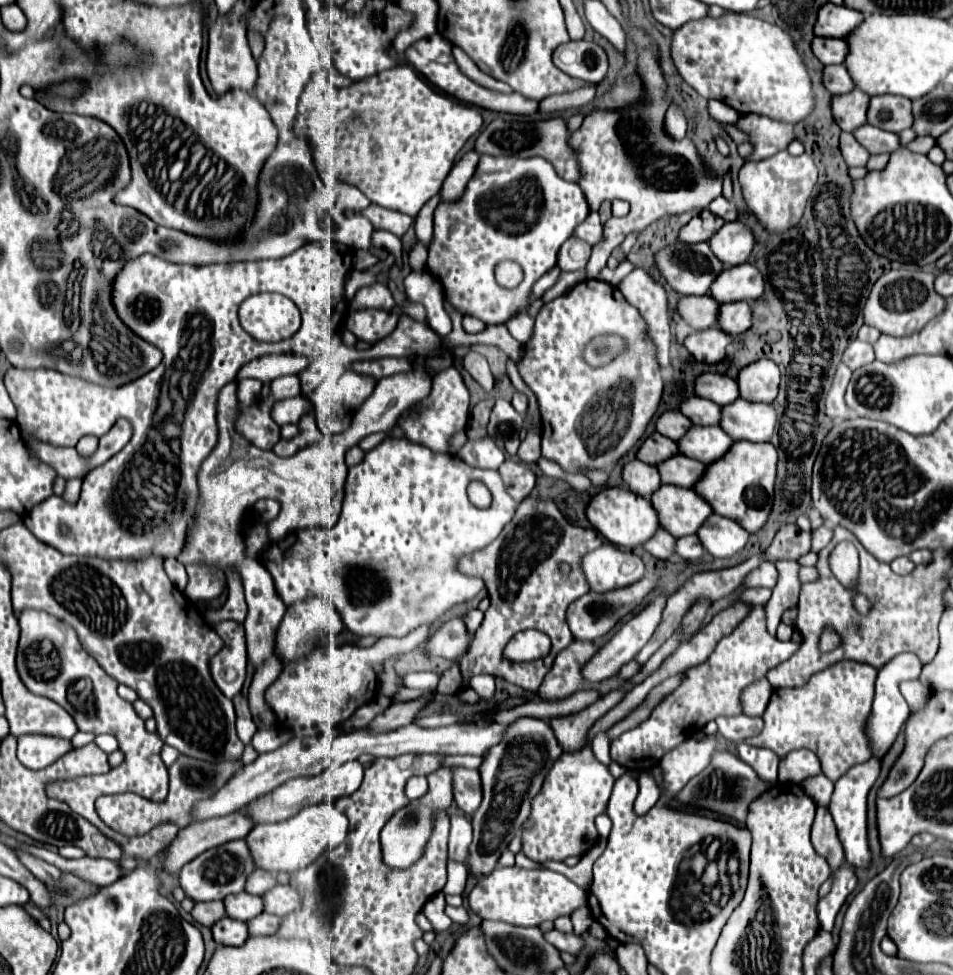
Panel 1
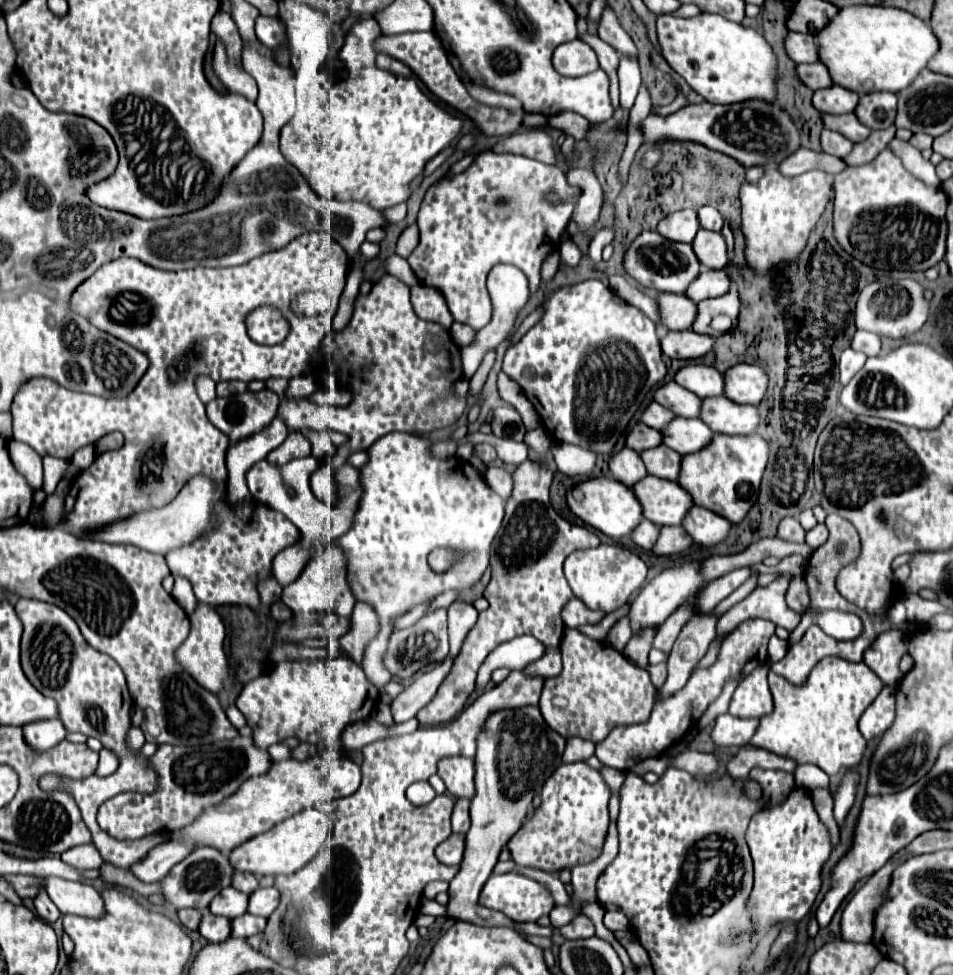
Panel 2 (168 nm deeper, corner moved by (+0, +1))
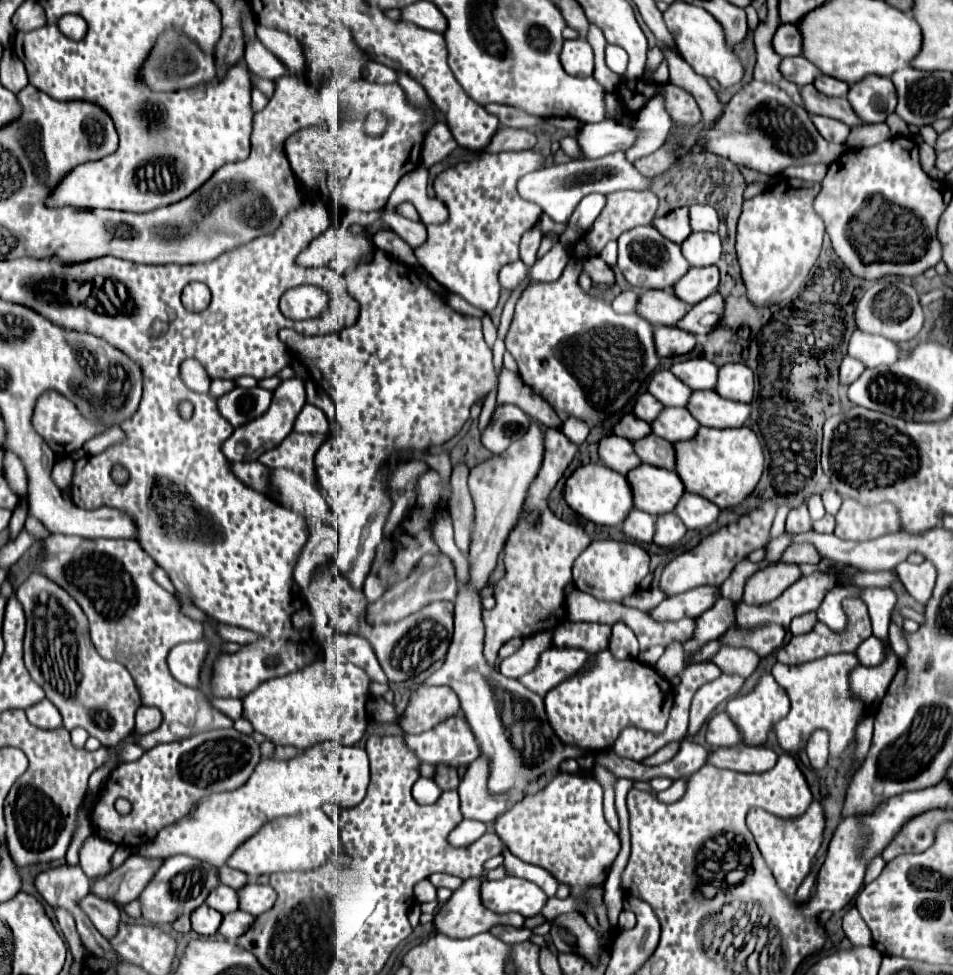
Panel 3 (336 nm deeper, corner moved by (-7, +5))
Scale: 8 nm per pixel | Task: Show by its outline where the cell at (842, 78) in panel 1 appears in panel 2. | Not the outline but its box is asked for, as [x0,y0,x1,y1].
[797,62,833,90]

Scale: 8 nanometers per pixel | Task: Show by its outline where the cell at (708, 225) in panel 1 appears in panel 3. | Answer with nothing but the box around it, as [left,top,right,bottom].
[652,208,690,244]

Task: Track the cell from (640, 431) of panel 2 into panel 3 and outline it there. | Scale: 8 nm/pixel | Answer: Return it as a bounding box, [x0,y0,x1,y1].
[612,412,650,440]

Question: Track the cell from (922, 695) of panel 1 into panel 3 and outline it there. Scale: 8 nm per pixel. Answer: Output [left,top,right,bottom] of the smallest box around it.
[856,636,884,666]

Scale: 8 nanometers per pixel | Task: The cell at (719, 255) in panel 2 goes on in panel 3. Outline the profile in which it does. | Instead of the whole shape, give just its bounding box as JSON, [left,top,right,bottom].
[680,232,722,266]

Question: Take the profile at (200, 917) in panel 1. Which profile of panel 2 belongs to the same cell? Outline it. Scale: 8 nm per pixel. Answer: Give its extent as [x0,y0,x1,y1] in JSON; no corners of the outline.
[179,908,203,930]

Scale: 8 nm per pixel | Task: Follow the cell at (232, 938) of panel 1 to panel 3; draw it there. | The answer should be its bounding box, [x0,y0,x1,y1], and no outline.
[190,904,222,936]

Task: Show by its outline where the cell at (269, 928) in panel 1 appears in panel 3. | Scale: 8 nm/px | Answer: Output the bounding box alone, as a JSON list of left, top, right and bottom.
[218,910,254,940]

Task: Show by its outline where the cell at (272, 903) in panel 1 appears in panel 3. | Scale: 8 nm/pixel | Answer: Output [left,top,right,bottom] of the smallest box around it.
[238,882,276,916]

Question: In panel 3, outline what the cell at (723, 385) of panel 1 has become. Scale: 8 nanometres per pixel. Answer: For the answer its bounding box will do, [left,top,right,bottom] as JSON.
[670,358,718,390]

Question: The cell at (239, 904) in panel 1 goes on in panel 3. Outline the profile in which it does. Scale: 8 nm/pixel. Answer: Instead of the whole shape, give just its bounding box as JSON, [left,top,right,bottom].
[206,886,238,914]

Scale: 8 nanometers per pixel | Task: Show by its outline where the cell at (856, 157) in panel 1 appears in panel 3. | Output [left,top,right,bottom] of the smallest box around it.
[812,116,850,142]

